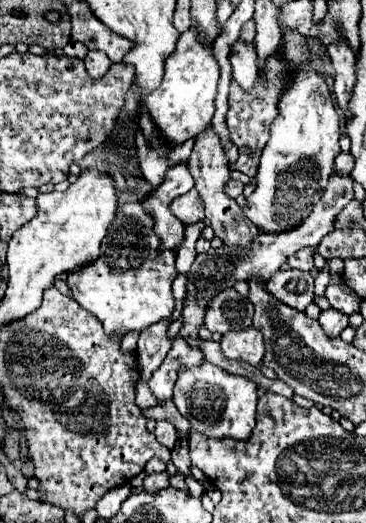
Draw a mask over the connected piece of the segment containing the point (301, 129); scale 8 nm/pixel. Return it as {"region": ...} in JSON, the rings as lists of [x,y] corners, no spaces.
{"region":[[[285,30],[283,36],[283,56],[295,72],[293,80],[279,98],[279,114],[271,124],[271,138],[261,152],[257,188],[243,206],[243,212],[251,224],[267,234],[293,230],[311,214],[315,202],[319,202],[323,190],[327,188],[329,176],[335,168],[333,160],[341,152],[339,114],[333,106],[325,80],[311,68],[305,36],[295,30]]]}

